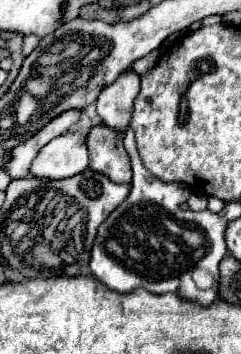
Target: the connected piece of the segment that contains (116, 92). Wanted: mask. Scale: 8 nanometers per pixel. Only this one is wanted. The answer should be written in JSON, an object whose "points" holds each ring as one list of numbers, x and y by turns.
{"points":[[124,71,110,87,98,95,96,111,108,127,126,131,130,125,132,101,140,91,140,77,134,71]]}

